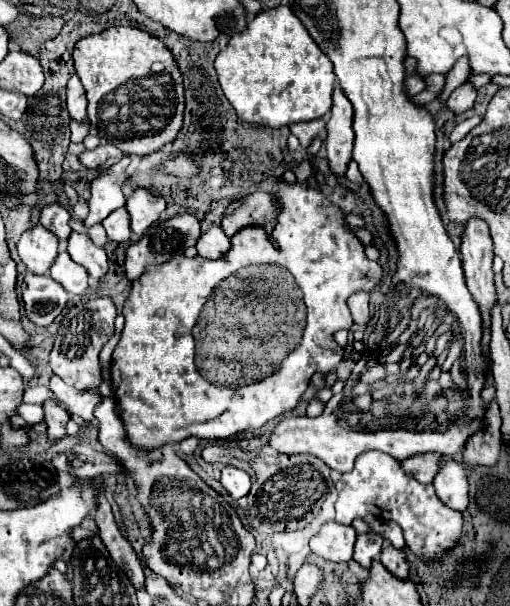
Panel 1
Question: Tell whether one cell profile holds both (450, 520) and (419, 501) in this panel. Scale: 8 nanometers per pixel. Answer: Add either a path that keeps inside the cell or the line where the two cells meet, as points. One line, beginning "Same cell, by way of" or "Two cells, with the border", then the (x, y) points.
Same cell, by way of (433, 516)

